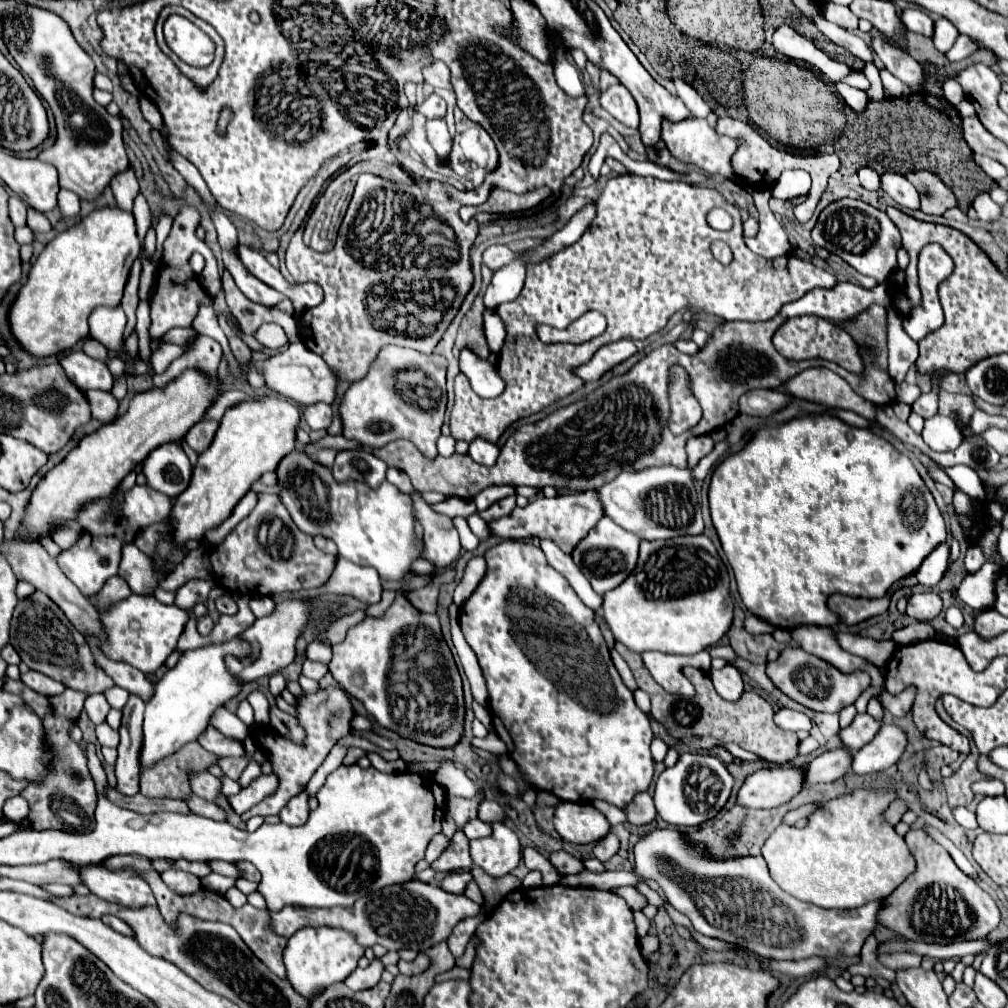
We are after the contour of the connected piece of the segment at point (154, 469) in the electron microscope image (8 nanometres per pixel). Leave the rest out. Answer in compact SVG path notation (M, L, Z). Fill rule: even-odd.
M172 441L156 447L144 459L142 473L152 489L168 497L178 497L190 483L192 463L182 445Z

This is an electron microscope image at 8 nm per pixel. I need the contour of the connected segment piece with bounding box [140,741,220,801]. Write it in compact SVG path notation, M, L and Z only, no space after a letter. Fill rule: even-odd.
M198 741L186 743L186 747L170 755L170 759L162 759L154 771L140 775L140 793L150 799L168 797L186 801L192 795L192 773L208 771L212 765L218 765L218 759L218 755L206 751Z

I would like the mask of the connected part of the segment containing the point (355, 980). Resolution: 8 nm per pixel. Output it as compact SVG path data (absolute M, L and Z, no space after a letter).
M374 959L366 969L356 969L344 983L352 989L352 991L362 991L362 989L370 989L380 981L384 967Z

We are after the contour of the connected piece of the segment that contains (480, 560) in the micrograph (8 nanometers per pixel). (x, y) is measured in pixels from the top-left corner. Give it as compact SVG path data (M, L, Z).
M472 557L464 569L464 575L456 587L456 593L454 593L454 603L458 607L464 605L464 601L474 593L474 589L478 587L478 583L482 581L486 573L486 561L484 557Z

